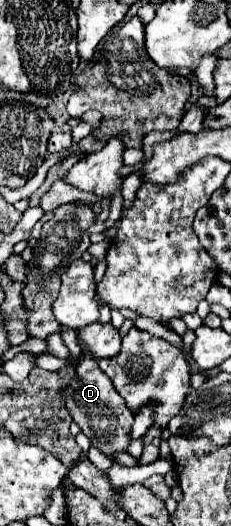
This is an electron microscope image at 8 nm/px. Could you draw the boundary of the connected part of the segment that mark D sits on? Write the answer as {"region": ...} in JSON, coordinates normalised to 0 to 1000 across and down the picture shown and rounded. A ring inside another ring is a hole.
{"region":[[[364,665],[372,677],[355,677],[346,692],[329,696],[329,719],[277,738],[277,768],[294,772],[294,783],[312,798],[346,810],[346,817],[390,833],[398,848],[433,852],[468,871],[485,871],[485,859],[545,856],[563,844],[563,810],[571,810],[571,783],[545,776],[537,757],[502,749],[476,719],[424,700],[416,684]]]}

